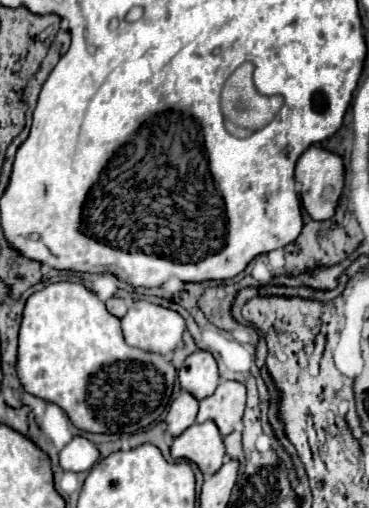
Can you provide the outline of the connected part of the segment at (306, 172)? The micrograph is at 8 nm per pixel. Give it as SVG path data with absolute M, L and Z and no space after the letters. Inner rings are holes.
M312 145L302 153L302 157L296 163L296 181L300 185L302 203L310 213L310 217L316 221L332 219L344 189L344 157L338 153L326 151L322 145Z

